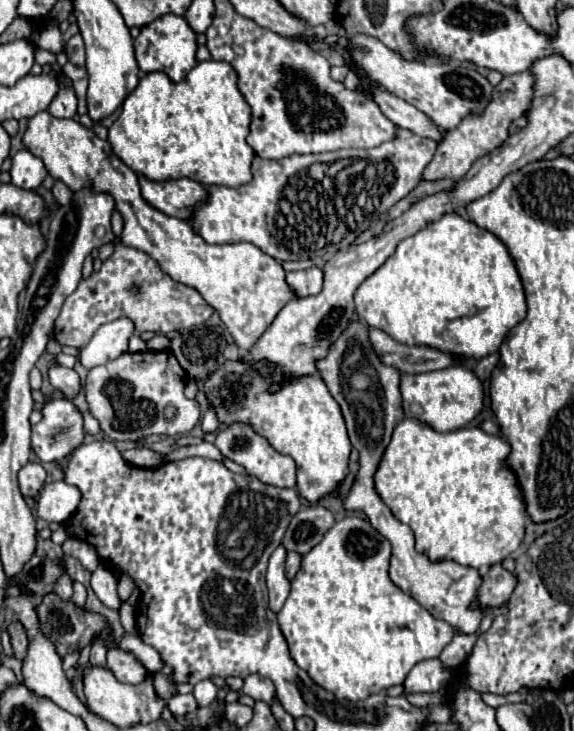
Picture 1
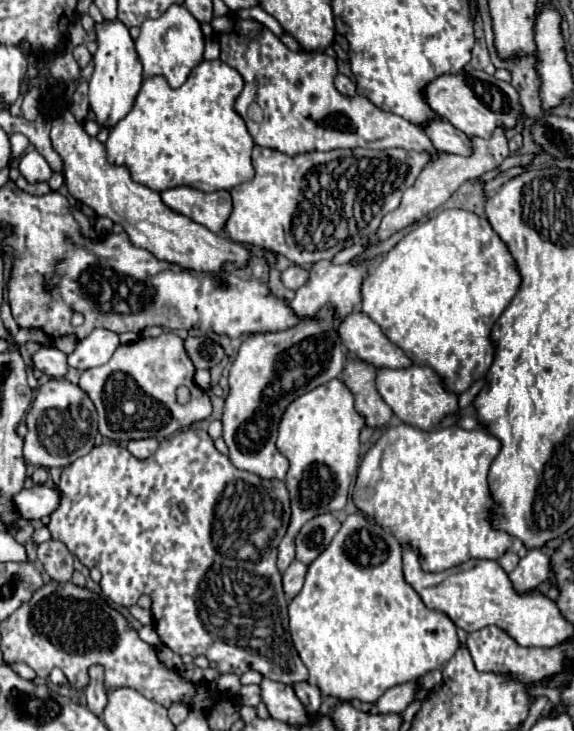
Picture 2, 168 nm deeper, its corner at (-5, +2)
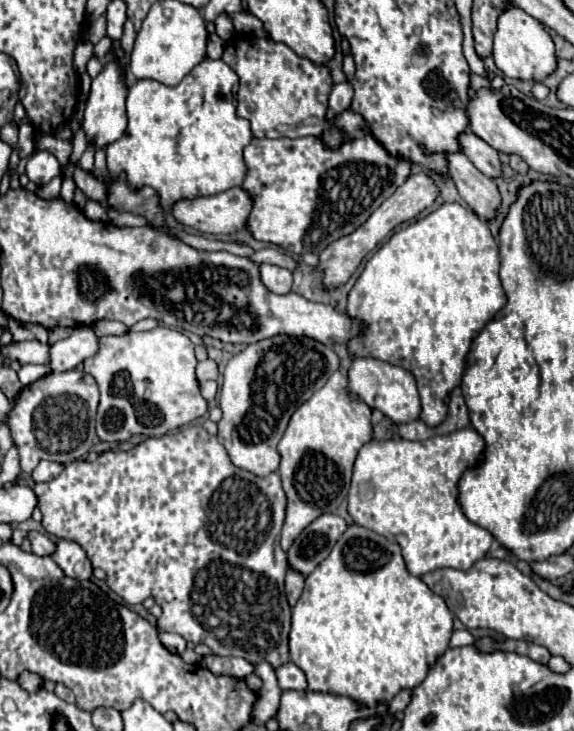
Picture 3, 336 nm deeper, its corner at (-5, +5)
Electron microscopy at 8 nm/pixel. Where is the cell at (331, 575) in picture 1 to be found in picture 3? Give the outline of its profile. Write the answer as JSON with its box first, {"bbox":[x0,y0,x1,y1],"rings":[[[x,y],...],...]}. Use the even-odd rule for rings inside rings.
{"bbox":[290,523,454,707],"rings":[[[352,523],[332,553],[306,577],[304,593],[292,609],[290,659],[306,673],[310,691],[346,695],[374,707],[378,701],[390,701],[400,689],[416,687],[428,675],[428,667],[448,649],[454,631],[452,621],[444,599],[432,595],[420,577],[406,571],[396,543]]]}

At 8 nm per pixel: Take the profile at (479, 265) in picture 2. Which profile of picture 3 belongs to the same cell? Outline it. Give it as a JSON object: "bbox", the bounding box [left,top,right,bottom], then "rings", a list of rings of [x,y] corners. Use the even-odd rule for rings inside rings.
{"bbox":[348,203,506,427],"rings":[[[444,203],[442,207],[438,207],[436,211],[432,211],[430,215],[426,215],[424,219],[418,219],[414,223],[410,223],[408,227],[396,231],[390,241],[386,245],[382,245],[374,257],[366,263],[362,275],[358,277],[358,281],[354,283],[350,295],[348,295],[348,315],[350,317],[358,317],[362,321],[368,323],[368,333],[366,333],[366,339],[354,339],[348,343],[348,349],[352,351],[354,357],[376,357],[376,359],[382,359],[386,363],[392,363],[392,365],[400,365],[404,367],[406,371],[410,371],[414,377],[416,377],[416,385],[418,385],[418,393],[420,393],[420,399],[422,399],[422,415],[420,419],[428,425],[428,427],[436,427],[440,425],[446,415],[448,415],[448,406],[445,404],[444,399],[462,383],[462,377],[464,377],[464,371],[466,371],[466,359],[468,359],[468,353],[470,353],[470,347],[472,347],[472,341],[476,339],[476,335],[484,329],[484,325],[504,307],[506,303],[506,293],[502,289],[502,283],[500,283],[500,277],[498,277],[498,269],[500,269],[500,257],[498,257],[498,245],[486,225],[486,221],[482,221],[474,211],[458,205],[458,203]]]}

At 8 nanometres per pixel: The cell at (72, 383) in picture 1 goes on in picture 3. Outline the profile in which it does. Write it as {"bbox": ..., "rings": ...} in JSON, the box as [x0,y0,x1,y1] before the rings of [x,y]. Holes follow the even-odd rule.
{"bbox":[4,341,50,365],"rings":[[[24,341],[24,343],[12,343],[6,345],[4,349],[6,357],[26,365],[26,363],[34,363],[34,365],[48,365],[50,363],[50,345],[40,343],[40,341]]]}

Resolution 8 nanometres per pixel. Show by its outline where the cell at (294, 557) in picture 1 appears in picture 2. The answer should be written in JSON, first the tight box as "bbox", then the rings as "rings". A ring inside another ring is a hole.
{"bbox":[282,560,306,600],"rings":[[[294,560],[294,562],[286,568],[282,580],[284,580],[284,592],[286,592],[286,596],[288,596],[290,600],[296,598],[296,594],[300,594],[302,584],[304,584],[304,576],[306,576],[306,566],[304,566],[302,562],[298,562],[298,560]]]}

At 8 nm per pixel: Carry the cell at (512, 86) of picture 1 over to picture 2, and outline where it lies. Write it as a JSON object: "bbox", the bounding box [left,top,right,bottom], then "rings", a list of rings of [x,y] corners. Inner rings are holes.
{"bbox":[368,128,510,244],"rings":[[[498,128],[490,140],[472,138],[472,144],[474,144],[474,154],[472,156],[456,156],[456,154],[446,154],[446,152],[438,154],[438,158],[434,162],[430,162],[420,172],[420,176],[416,178],[416,182],[404,192],[400,206],[396,210],[392,210],[392,214],[386,214],[382,218],[378,230],[372,236],[368,236],[368,244],[384,242],[392,234],[408,228],[410,224],[414,224],[418,220],[422,220],[424,216],[428,216],[430,212],[434,212],[438,206],[442,206],[452,196],[452,192],[456,192],[460,188],[460,184],[464,184],[470,178],[478,178],[478,176],[494,170],[494,168],[498,168],[504,162],[504,158],[510,154],[508,142],[506,142],[506,136],[504,136],[502,128]]]}

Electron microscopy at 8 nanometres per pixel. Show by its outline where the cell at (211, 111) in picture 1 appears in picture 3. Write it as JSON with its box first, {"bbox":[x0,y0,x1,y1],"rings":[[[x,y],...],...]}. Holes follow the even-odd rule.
{"bbox":[106,59,252,207],"rings":[[[204,59],[202,63],[198,63],[182,81],[180,81],[180,85],[176,85],[176,87],[168,87],[168,85],[162,85],[162,83],[158,83],[158,81],[152,81],[152,79],[140,79],[140,81],[136,81],[134,85],[130,85],[128,87],[128,99],[126,99],[126,115],[128,115],[128,129],[126,129],[126,133],[118,139],[118,141],[114,141],[114,143],[110,143],[108,147],[106,147],[106,159],[108,159],[108,171],[110,171],[110,175],[118,175],[120,171],[124,171],[126,173],[126,177],[128,177],[128,183],[132,185],[132,187],[144,187],[144,185],[148,185],[148,187],[152,187],[152,189],[156,189],[156,193],[158,193],[158,197],[160,197],[160,203],[162,203],[162,207],[170,207],[172,203],[176,203],[176,199],[192,199],[192,197],[204,197],[204,195],[216,195],[216,193],[222,193],[222,191],[226,191],[226,189],[232,189],[232,187],[240,187],[242,183],[244,183],[244,179],[246,179],[246,163],[244,163],[244,157],[242,157],[242,151],[244,151],[244,147],[252,141],[252,131],[250,131],[250,123],[246,121],[246,119],[240,119],[238,115],[236,115],[236,93],[238,93],[238,75],[224,63],[224,61],[220,61],[220,59]]]}

